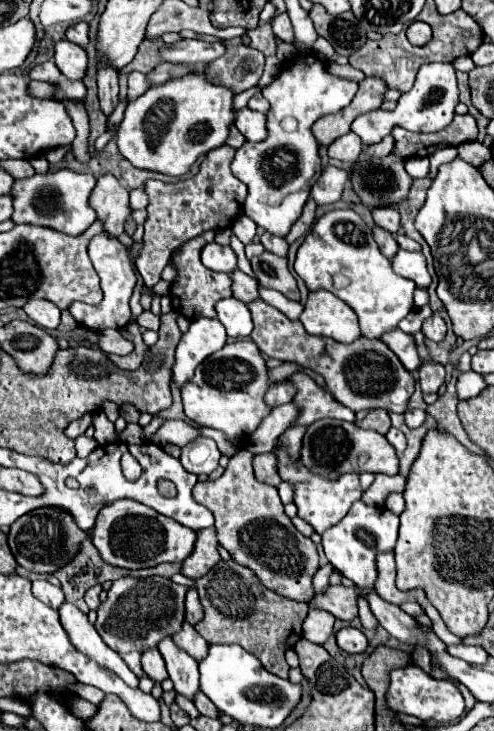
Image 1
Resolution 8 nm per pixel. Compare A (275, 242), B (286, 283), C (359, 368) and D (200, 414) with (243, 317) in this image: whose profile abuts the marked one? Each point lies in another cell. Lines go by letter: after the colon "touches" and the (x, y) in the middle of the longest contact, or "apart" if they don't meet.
A: apart
B: apart
C: touches (251, 319)
D: touches (237, 338)

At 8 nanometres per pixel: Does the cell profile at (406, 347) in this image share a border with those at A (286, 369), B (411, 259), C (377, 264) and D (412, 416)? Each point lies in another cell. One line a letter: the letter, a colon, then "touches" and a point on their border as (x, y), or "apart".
A: apart
B: apart
C: touches (388, 330)
D: apart

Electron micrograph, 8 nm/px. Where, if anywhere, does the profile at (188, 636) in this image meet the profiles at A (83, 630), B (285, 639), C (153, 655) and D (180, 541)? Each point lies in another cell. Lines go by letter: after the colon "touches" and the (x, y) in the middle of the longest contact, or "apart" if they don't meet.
A: apart
B: touches (200, 635)
C: apart
D: apart

